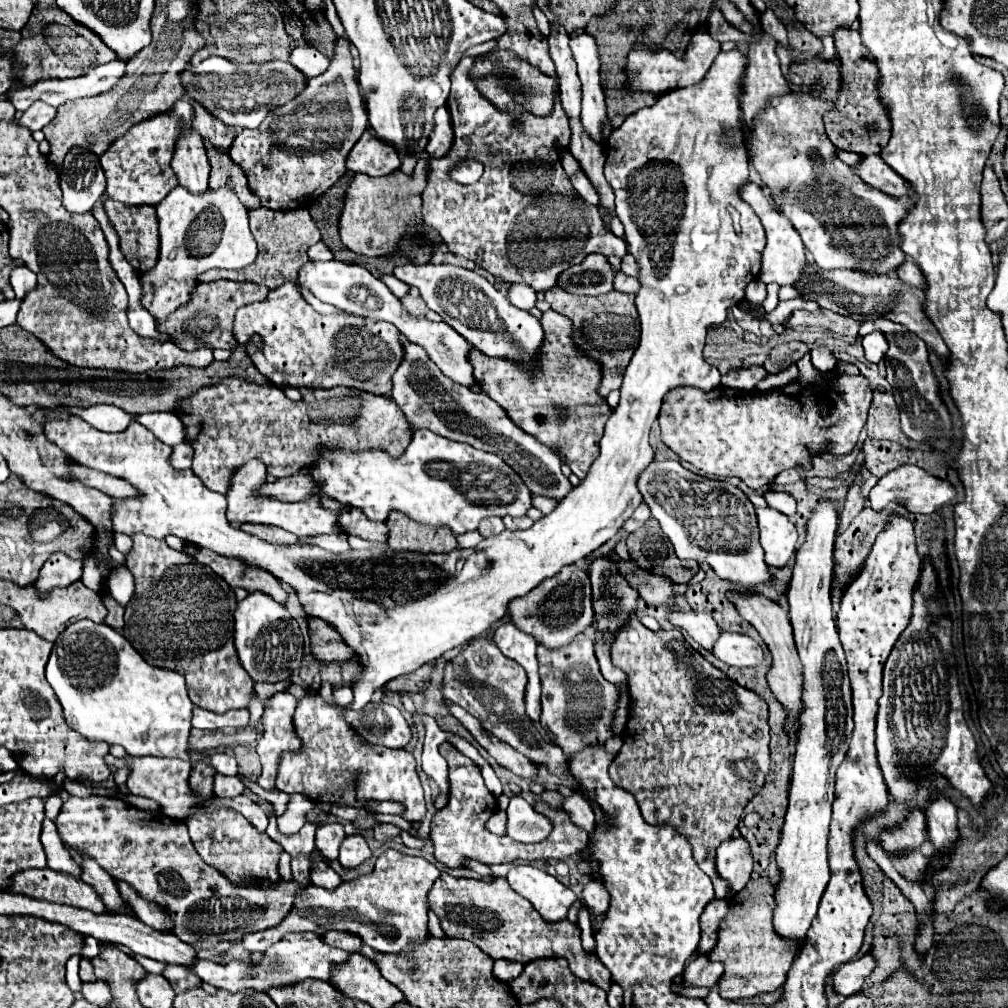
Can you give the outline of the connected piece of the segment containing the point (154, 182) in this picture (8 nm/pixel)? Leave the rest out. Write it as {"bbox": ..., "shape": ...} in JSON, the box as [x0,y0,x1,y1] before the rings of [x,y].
{"bbox":[100,100,192,206],"shape":[[[178,100],[170,112],[158,114],[144,122],[134,124],[122,138],[118,138],[106,154],[100,156],[100,164],[106,176],[106,194],[112,200],[118,200],[126,206],[156,206],[166,198],[166,194],[178,186],[170,160],[174,156],[174,142],[178,138],[178,122],[192,122],[190,102]]]}

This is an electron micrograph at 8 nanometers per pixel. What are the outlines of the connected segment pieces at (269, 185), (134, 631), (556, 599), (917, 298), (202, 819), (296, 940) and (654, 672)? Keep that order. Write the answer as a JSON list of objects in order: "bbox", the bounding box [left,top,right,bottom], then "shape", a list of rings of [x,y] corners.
[{"bbox":[232,38,368,212],"shape":[[[338,38],[336,50],[334,50],[336,56],[332,58],[330,68],[324,74],[308,80],[306,88],[294,100],[290,100],[282,108],[274,108],[258,128],[254,128],[254,130],[244,128],[234,138],[232,160],[244,168],[250,190],[254,190],[254,194],[258,194],[260,204],[264,208],[286,212],[286,210],[310,206],[330,186],[334,186],[340,176],[344,176],[346,156],[348,156],[350,148],[358,142],[362,132],[368,128],[366,110],[362,104],[362,96],[358,92],[356,72],[354,72],[352,56],[350,56],[348,48],[350,48],[350,40]]]},{"bbox":[122,534,254,714],"shape":[[[144,534],[132,536],[132,550],[126,554],[126,568],[134,576],[136,594],[126,606],[126,626],[122,630],[124,638],[146,658],[146,662],[182,672],[188,684],[190,700],[194,700],[198,708],[224,714],[232,708],[248,706],[254,696],[254,682],[250,680],[248,672],[242,670],[234,648],[234,616],[230,614],[236,608],[234,590],[192,556],[176,552],[168,548],[164,540],[156,540]]]},{"bbox":[508,564,594,648],"shape":[[[574,564],[566,566],[550,580],[544,580],[528,596],[512,600],[508,612],[512,614],[512,622],[526,634],[532,634],[540,644],[544,644],[546,648],[562,648],[570,644],[576,634],[584,632],[592,624],[594,610],[590,578],[584,570],[576,568]]]},{"bbox":[798,262,948,354],"shape":[[[806,262],[806,276],[802,276],[802,288],[798,288],[800,296],[804,300],[814,300],[820,308],[832,310],[836,314],[854,318],[854,320],[876,320],[876,318],[888,318],[902,326],[906,326],[910,332],[920,336],[926,346],[938,354],[948,354],[948,348],[934,328],[934,324],[928,320],[928,316],[922,310],[924,304],[924,290],[914,288],[906,282],[902,282],[896,274],[892,276],[870,276],[870,272],[858,272],[852,268],[838,268],[838,270],[820,270],[816,264]]]},{"bbox":[186,810,282,882],"shape":[[[200,810],[186,822],[190,830],[190,838],[196,846],[196,852],[204,862],[214,866],[218,872],[228,876],[230,880],[242,882],[246,878],[268,878],[280,880],[278,876],[278,860],[282,856],[282,846],[270,840],[266,834],[258,834],[254,826],[236,810]]]},{"bbox":[190,932,348,992],"shape":[[[304,932],[304,934],[286,934],[280,942],[272,944],[266,952],[264,958],[258,964],[246,964],[242,960],[232,960],[228,964],[216,964],[216,962],[208,962],[208,960],[196,960],[194,966],[190,966],[190,970],[194,974],[198,974],[202,978],[202,982],[214,986],[214,988],[222,988],[228,992],[240,992],[240,990],[256,990],[256,992],[266,992],[268,988],[282,988],[282,986],[290,986],[290,984],[298,984],[306,978],[316,978],[316,980],[328,980],[330,982],[330,974],[332,974],[332,964],[340,964],[348,960],[348,952],[346,950],[338,950],[332,946],[326,946],[322,942],[322,938],[318,938],[312,932]]]},{"bbox":[610,620,770,898],"shape":[[[632,620],[616,636],[612,662],[628,674],[630,718],[622,736],[622,750],[610,766],[610,778],[634,794],[646,822],[670,824],[684,834],[698,866],[710,876],[716,898],[728,896],[730,884],[718,876],[714,866],[716,848],[738,828],[744,806],[760,792],[770,770],[768,706],[756,692],[738,686],[698,654],[680,630],[652,632],[640,620]]]}]

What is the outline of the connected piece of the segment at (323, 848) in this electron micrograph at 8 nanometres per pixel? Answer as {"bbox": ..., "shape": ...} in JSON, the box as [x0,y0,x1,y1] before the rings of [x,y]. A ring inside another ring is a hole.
{"bbox":[316,822,344,862],"shape":[[[338,822],[332,824],[322,824],[316,830],[316,850],[322,852],[322,856],[330,862],[338,858],[338,848],[344,840],[344,826]]]}

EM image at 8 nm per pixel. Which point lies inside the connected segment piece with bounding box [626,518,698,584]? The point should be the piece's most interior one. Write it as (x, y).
(648, 546)

